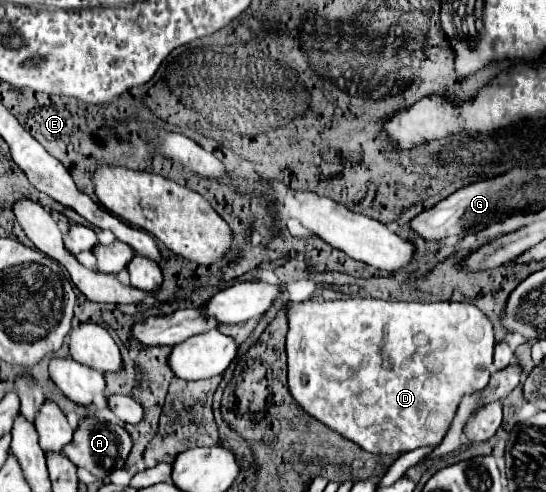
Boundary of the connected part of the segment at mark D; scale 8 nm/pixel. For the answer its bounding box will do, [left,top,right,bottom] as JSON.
[285,299,493,455]

